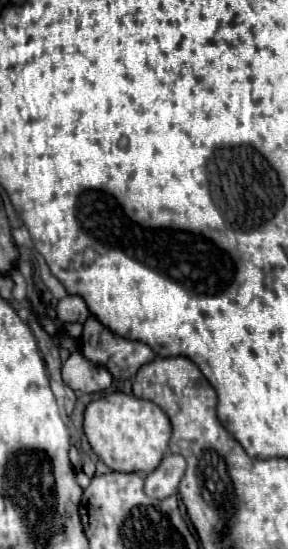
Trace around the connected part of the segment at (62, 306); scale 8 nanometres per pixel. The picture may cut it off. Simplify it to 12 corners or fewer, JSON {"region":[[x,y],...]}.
{"region":[[79,295],[57,305],[61,323],[85,323],[89,309]]}

